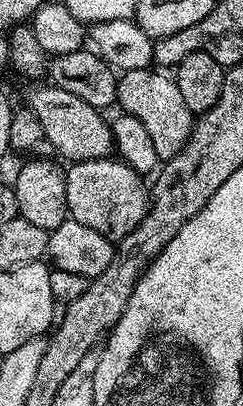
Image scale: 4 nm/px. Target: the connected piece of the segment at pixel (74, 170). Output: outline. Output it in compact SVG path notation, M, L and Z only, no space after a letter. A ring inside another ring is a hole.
M113 156L72 163L65 170L69 217L79 220L79 224L87 224L87 228L95 228L104 238L126 238L149 210L151 194L146 183L144 186L141 182L144 182L142 175Z

